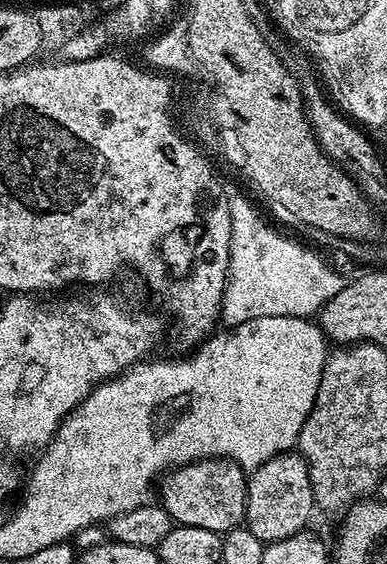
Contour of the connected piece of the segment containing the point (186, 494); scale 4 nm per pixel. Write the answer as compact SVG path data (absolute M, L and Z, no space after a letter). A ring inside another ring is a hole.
M196 459L193 463L182 463L180 467L172 468L160 480L159 502L168 509L174 524L199 525L203 529L224 533L232 527L242 526L245 518L246 482L246 468L232 459Z

